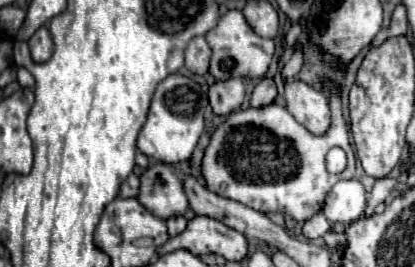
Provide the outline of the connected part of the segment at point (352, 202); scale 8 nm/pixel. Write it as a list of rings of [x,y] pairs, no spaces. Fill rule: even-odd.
[[[347,179],[335,183],[335,187],[329,191],[323,213],[331,223],[343,223],[351,225],[353,221],[361,219],[367,207],[367,191],[361,181]]]

